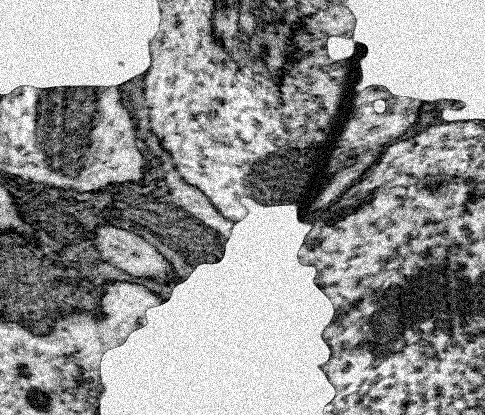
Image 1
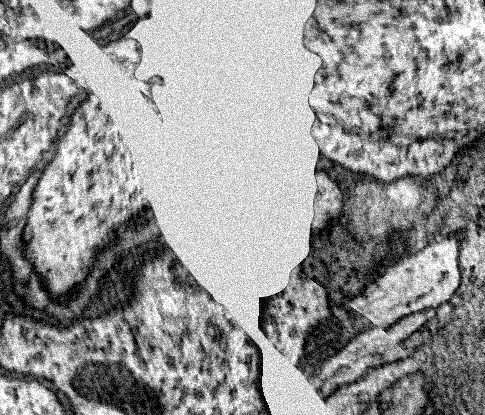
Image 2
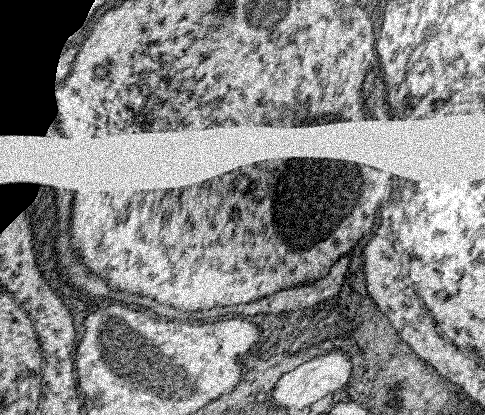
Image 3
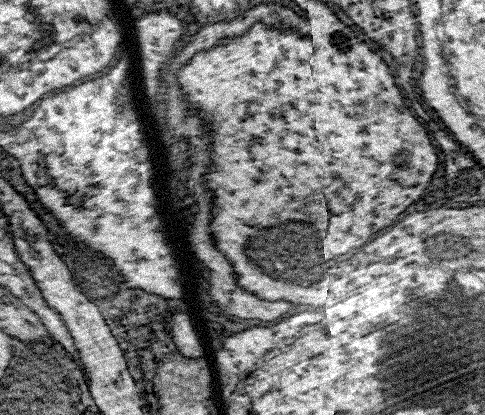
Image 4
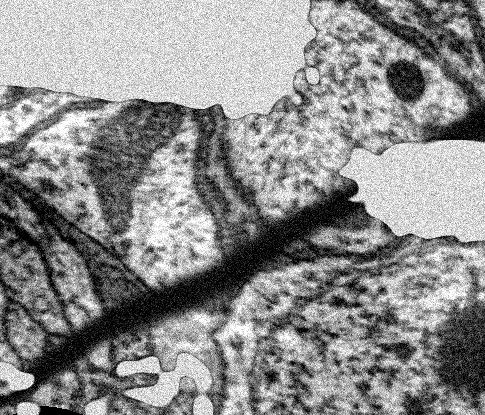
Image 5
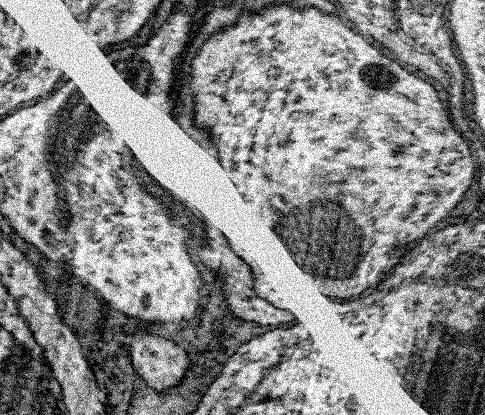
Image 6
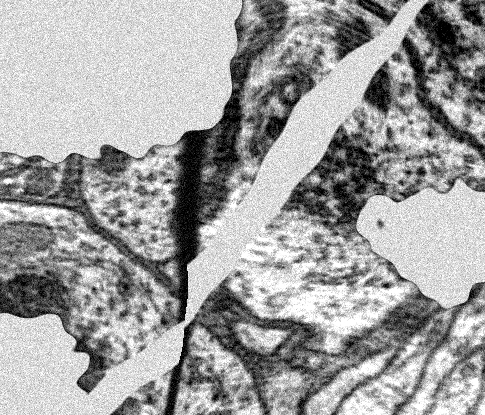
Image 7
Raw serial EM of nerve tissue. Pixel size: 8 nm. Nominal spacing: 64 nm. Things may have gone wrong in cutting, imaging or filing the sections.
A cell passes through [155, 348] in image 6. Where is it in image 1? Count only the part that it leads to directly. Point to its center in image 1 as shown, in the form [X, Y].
[122, 249]

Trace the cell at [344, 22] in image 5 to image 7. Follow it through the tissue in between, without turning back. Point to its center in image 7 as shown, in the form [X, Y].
[163, 178]

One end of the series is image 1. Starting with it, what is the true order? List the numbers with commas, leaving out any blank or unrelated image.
1, 3, 5, 6, 4, 2, 7

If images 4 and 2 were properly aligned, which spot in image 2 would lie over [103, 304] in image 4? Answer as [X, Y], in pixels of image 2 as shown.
[348, 331]

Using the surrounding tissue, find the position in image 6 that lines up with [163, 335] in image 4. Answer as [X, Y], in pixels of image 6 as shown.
[139, 371]

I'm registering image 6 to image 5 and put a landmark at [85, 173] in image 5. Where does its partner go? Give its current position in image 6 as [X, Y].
[32, 168]

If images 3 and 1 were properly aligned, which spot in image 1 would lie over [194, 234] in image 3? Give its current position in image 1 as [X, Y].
[218, 76]

